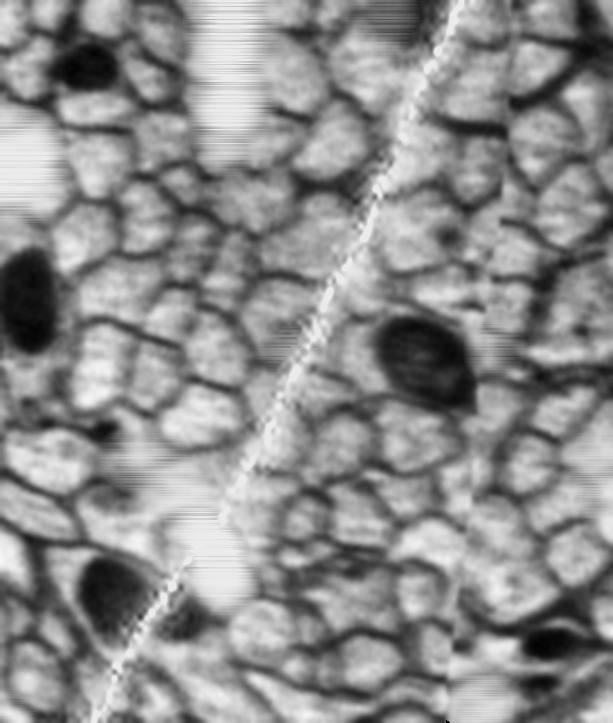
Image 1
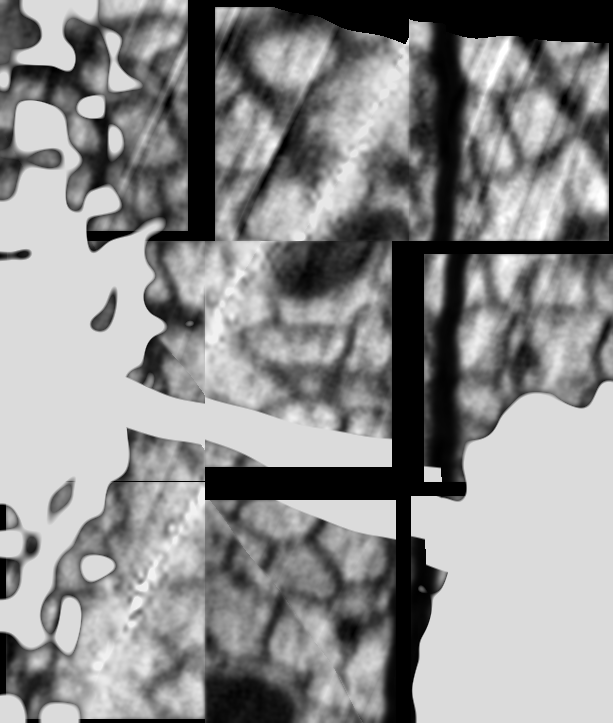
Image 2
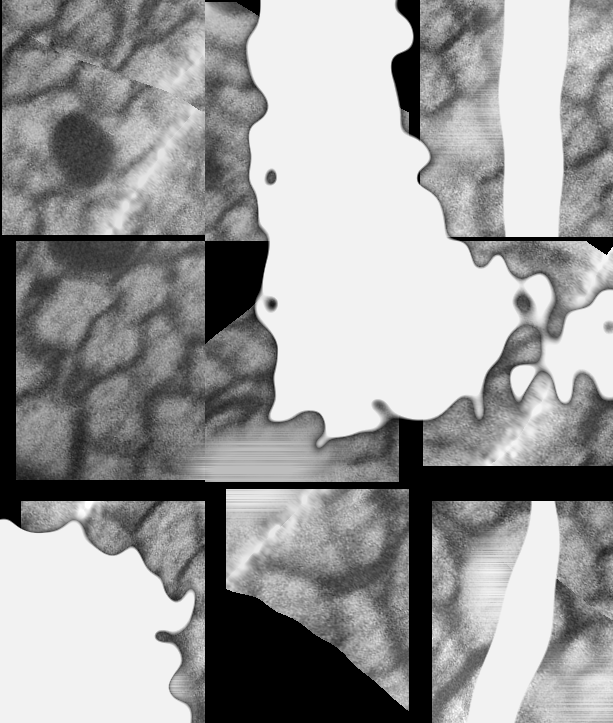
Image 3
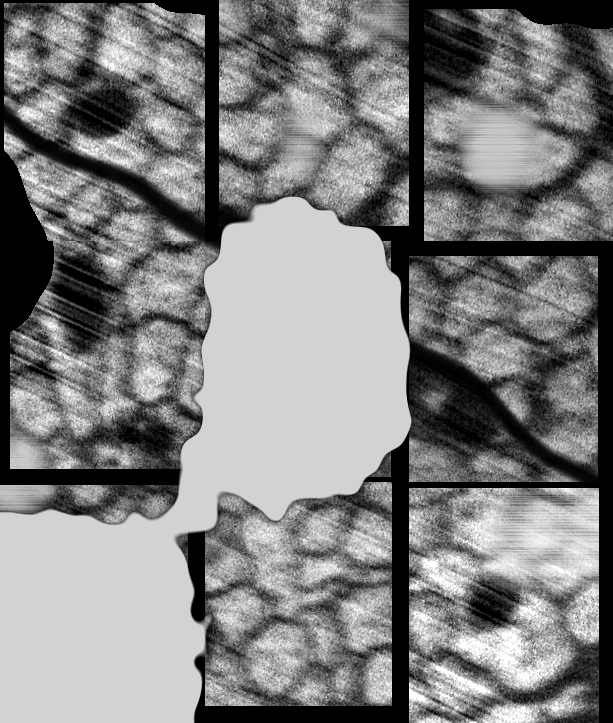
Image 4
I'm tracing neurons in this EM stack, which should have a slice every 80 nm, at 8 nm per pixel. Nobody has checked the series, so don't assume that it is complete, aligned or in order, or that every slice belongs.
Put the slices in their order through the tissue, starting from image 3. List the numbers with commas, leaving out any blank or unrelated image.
3, 4, 1, 2

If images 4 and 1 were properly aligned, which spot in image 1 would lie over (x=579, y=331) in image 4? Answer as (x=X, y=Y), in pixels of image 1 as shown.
(x=588, y=239)

